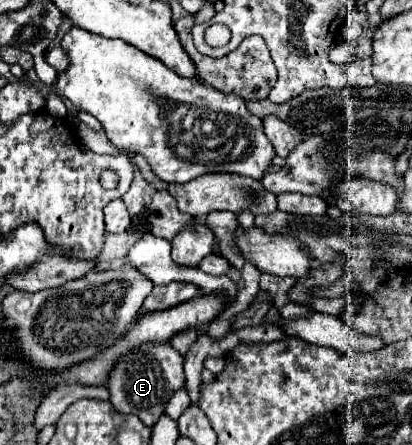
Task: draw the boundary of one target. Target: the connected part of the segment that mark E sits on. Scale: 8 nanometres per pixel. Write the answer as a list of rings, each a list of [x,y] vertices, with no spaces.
[[[139,345],[137,349],[131,349],[117,363],[107,383],[113,407],[121,413],[137,415],[147,427],[157,423],[173,393],[183,385],[183,357],[171,345]]]

